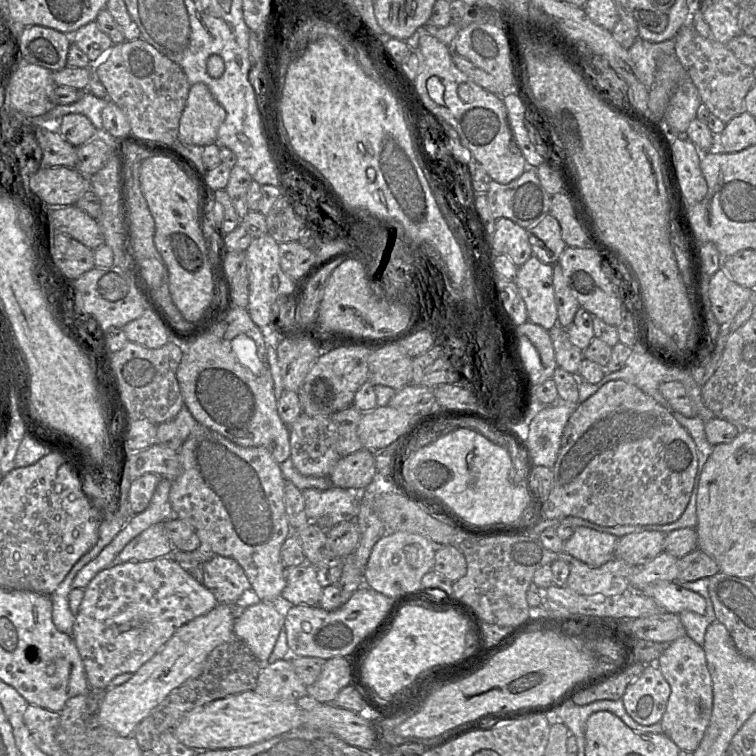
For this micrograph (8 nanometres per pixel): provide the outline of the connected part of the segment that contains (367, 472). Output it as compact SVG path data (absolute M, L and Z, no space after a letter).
M363 448L341 457L332 468L329 478L335 487L362 492L377 479L373 452Z

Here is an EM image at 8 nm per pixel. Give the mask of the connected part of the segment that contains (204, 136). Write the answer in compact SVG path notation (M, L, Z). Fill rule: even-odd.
M204 83L190 86L178 128L178 141L204 147L215 143L218 129L226 117Z

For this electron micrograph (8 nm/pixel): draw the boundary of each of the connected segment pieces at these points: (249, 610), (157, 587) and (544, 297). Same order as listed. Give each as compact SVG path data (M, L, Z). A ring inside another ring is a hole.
M280 596L278 601L253 600L234 622L234 636L247 646L261 664L268 662L280 631L284 627L285 617L281 614L281 604Z
M164 556L148 561L128 561L112 563L100 571L87 585L84 597L72 628L72 637L81 656L88 684L92 691L106 691L113 678L123 673L134 674L144 663L150 660L156 652L172 637L175 631L189 621L208 613L218 605L215 596L190 571L183 568L172 556Z
M531 256L518 267L515 284L525 303L528 321L549 331L557 321L553 266Z

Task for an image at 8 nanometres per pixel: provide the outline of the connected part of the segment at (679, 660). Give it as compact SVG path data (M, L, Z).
M684 635L666 645L659 658L659 670L668 682L671 693L660 724L667 735L681 750L694 752L707 729L713 707L713 687L703 646Z

